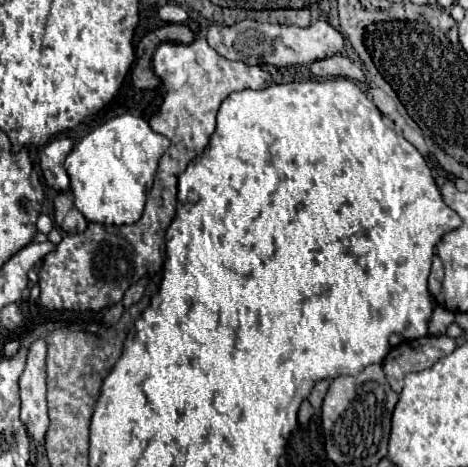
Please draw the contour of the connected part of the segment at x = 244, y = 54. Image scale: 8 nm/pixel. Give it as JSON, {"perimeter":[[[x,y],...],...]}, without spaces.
{"perimeter":[[[247,19],[237,25],[231,25],[231,27],[211,25],[207,29],[207,41],[209,41],[209,45],[213,45],[213,49],[217,49],[227,59],[245,61],[251,65],[271,63],[275,67],[309,65],[309,63],[327,59],[331,55],[337,55],[343,51],[343,35],[337,29],[333,29],[327,21],[317,21],[315,25],[297,29],[297,27],[257,23],[257,21]]]}

